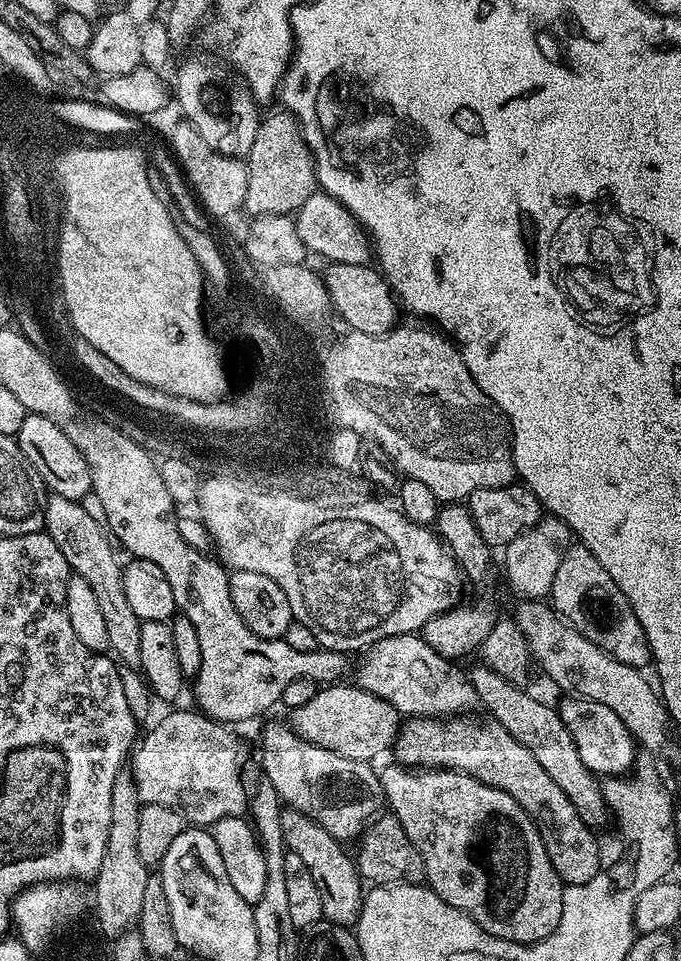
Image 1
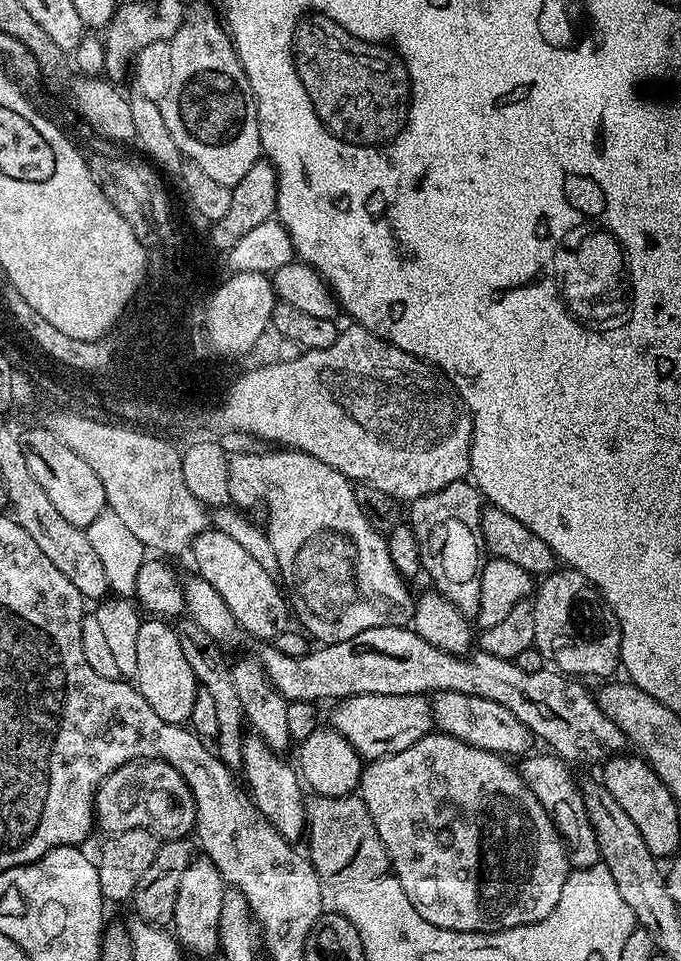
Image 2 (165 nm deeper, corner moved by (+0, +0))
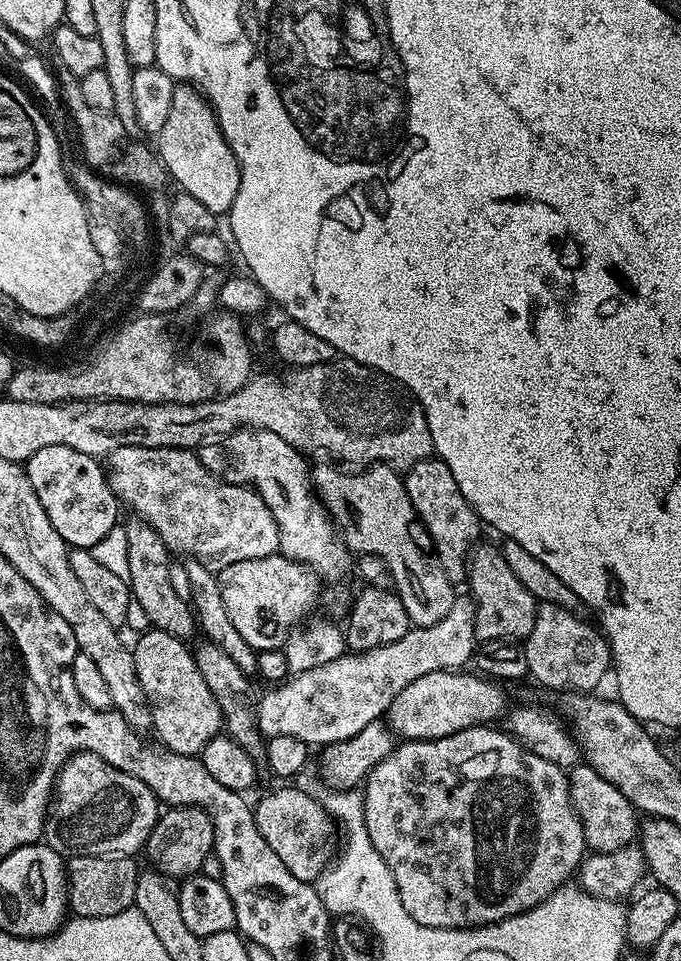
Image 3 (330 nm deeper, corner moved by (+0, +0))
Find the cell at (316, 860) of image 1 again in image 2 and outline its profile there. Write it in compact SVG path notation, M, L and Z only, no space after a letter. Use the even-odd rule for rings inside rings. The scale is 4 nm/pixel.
M245 735L240 765L242 773L244 772L244 780L248 783L248 786L246 785L247 795L255 804L260 816L276 829L276 833L281 838L289 842L296 842L299 836L301 839L305 835L308 822L308 815L304 813L305 789L302 787L297 769L293 765L291 768L283 760L284 758L281 753L272 749L261 736Z

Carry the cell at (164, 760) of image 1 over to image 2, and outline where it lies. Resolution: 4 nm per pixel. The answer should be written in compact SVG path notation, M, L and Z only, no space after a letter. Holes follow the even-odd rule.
M141 758L114 769L96 790L95 812L96 824L104 834L147 828L164 838L184 838L196 827L196 799L192 797L186 781L180 777L180 772L174 770L174 766L170 766L165 760Z

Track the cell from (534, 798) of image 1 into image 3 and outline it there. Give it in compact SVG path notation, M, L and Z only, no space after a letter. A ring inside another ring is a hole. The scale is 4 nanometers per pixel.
M587 762L577 764L567 773L567 777L572 805L580 815L584 843L589 853L622 850L637 839L637 809L632 807L632 803L624 797L622 790L618 790L618 786L606 782L606 778L602 778L602 774L595 772Z

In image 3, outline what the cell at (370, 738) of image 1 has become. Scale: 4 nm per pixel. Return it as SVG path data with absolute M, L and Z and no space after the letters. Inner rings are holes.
M445 670L414 678L414 682L410 682L410 686L406 686L388 707L387 727L405 741L437 740L458 734L458 730L491 725L506 712L504 692L500 689L503 687L491 678L475 675L471 676L468 670Z

